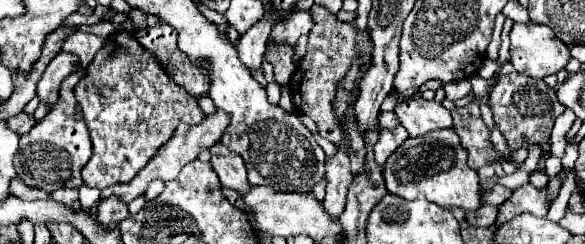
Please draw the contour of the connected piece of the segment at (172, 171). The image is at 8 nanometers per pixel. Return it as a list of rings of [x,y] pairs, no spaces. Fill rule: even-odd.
[[[216,110],[214,114],[208,114],[208,116],[206,116],[200,124],[196,124],[196,126],[180,124],[180,126],[174,130],[170,142],[166,142],[166,146],[160,146],[160,148],[158,148],[158,154],[154,154],[154,158],[150,158],[150,162],[134,176],[132,182],[128,182],[126,186],[112,186],[112,188],[102,190],[102,198],[106,198],[106,194],[118,194],[118,196],[122,198],[122,202],[128,204],[128,202],[132,202],[136,196],[140,196],[140,194],[148,188],[148,184],[150,184],[152,180],[160,178],[160,180],[166,182],[166,180],[170,180],[170,178],[176,178],[176,176],[180,174],[180,170],[182,170],[186,164],[190,164],[190,162],[194,162],[194,160],[198,158],[198,152],[200,152],[202,148],[210,148],[210,146],[214,146],[216,142],[220,142],[222,132],[226,130],[228,122],[230,122],[230,116],[228,116],[224,110]]]

